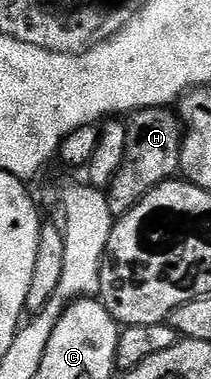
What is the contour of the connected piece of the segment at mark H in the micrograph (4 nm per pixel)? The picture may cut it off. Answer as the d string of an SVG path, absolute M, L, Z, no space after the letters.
M159 105L137 109L127 118L126 159L118 167L118 175L108 184L106 194L114 217L126 215L154 187L173 180L181 172L180 160L184 146L184 124L175 108Z

